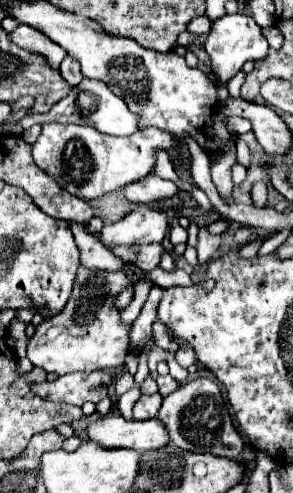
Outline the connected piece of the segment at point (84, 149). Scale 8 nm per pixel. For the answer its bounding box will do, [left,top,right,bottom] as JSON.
[32,122,182,202]

